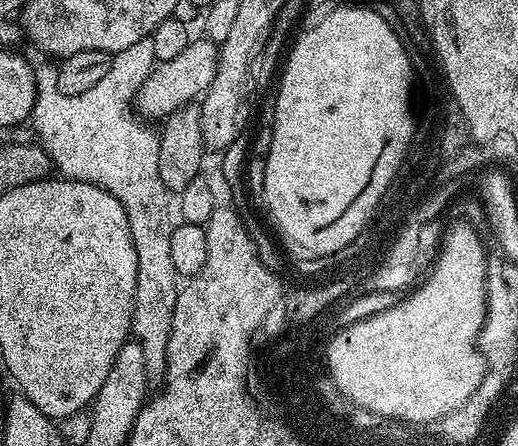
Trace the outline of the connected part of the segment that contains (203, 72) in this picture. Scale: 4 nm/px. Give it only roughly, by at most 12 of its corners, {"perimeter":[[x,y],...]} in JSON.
{"perimeter":[[189,40],[136,92],[142,117],[167,119],[207,93],[217,42]]}

